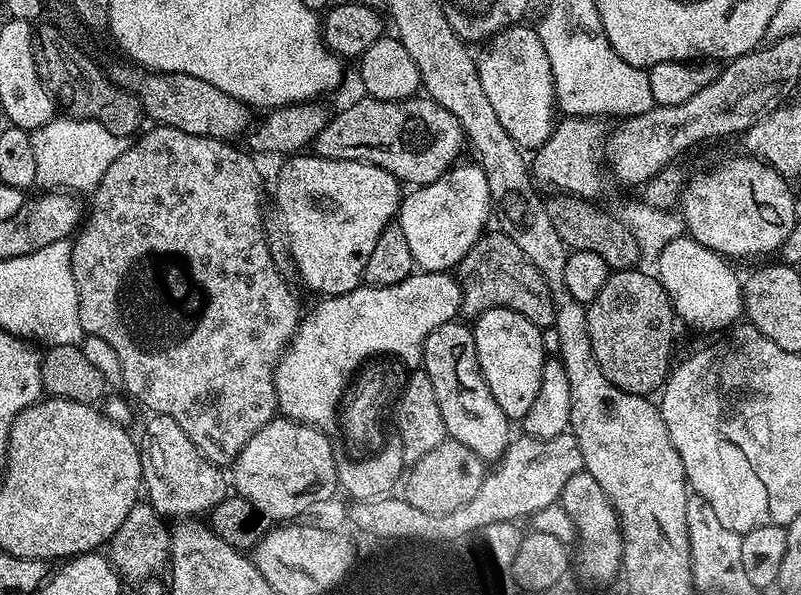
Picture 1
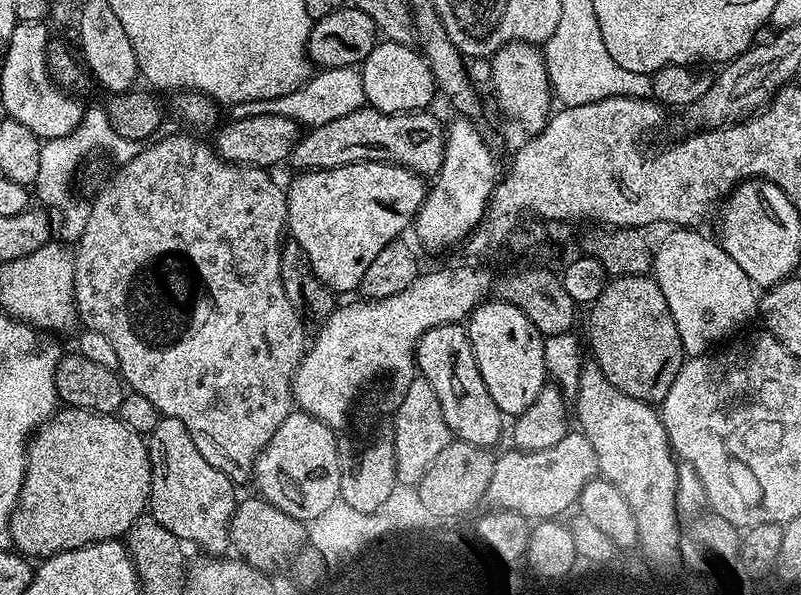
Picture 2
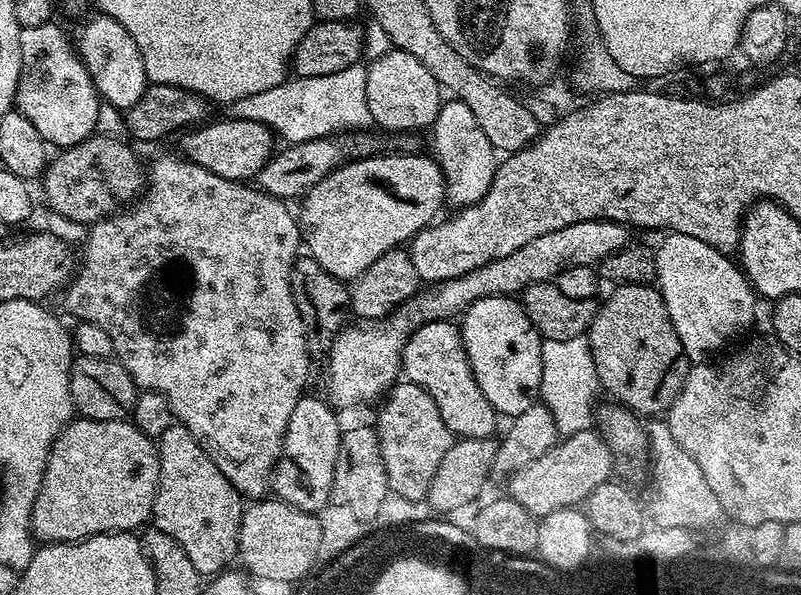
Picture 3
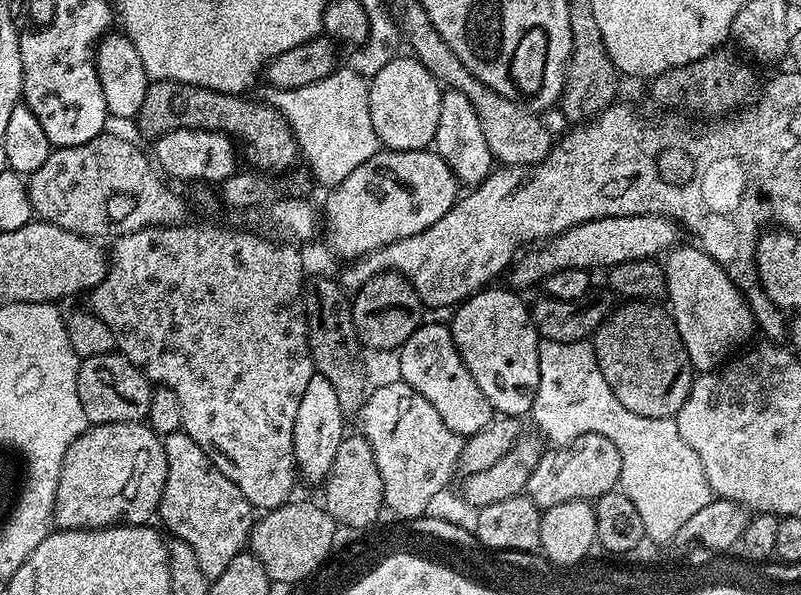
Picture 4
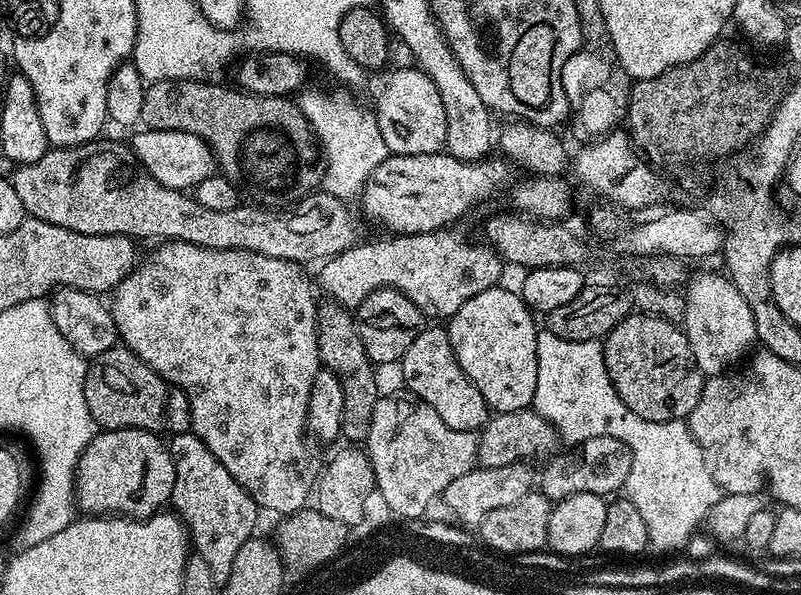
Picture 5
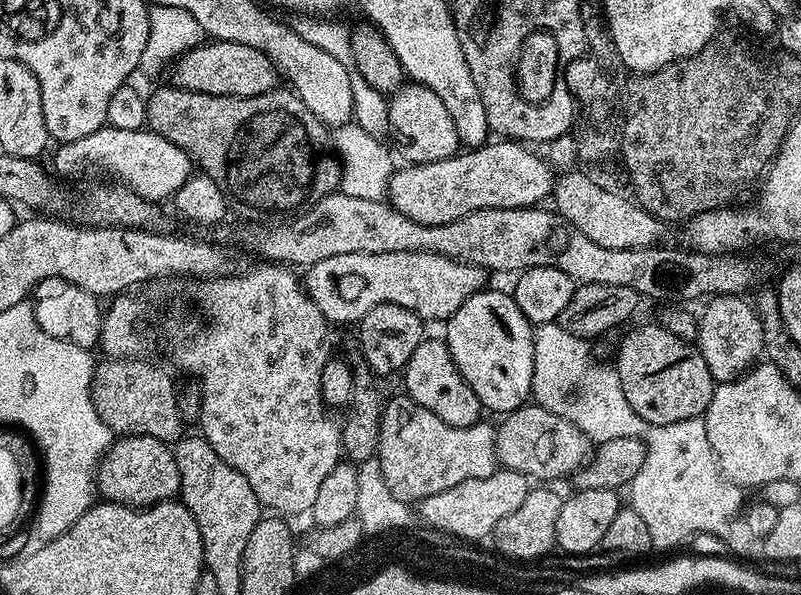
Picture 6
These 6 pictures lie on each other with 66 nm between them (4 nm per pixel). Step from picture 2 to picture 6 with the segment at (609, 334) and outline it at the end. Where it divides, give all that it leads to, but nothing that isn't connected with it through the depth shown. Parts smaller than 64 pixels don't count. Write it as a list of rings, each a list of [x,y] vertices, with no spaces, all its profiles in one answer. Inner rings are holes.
[[[659,322],[644,324],[641,328],[626,333],[620,340],[614,367],[622,382],[622,394],[626,394],[626,402],[630,402],[630,406],[634,406],[634,414],[638,414],[638,418],[642,418],[648,424],[695,420],[703,417],[710,406],[714,381],[700,349],[695,343],[670,334],[670,330],[663,328]]]

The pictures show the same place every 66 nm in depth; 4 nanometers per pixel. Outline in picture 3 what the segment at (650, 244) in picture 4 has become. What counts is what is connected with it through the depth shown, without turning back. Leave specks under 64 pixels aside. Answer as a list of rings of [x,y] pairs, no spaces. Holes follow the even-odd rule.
[[[579,220],[574,222],[574,226],[562,226],[562,230],[547,232],[542,234],[542,238],[533,238],[531,242],[526,242],[526,246],[514,250],[514,254],[506,254],[506,258],[498,258],[478,270],[470,270],[470,274],[443,280],[428,290],[432,292],[417,292],[392,315],[375,321],[371,326],[346,326],[337,334],[328,351],[323,395],[337,410],[364,404],[375,396],[383,397],[401,379],[404,347],[415,328],[427,320],[452,320],[459,317],[471,304],[482,298],[515,297],[532,284],[555,281],[556,275],[562,270],[570,270],[570,266],[599,265],[606,257],[629,247],[628,232],[629,225],[613,220]]]

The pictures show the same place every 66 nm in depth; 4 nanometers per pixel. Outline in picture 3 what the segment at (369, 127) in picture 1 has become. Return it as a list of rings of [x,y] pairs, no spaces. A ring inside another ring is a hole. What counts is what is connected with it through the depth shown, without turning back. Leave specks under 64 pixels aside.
[[[364,130],[346,131],[343,134],[314,138],[312,141],[302,141],[291,144],[275,153],[265,162],[258,175],[258,186],[271,196],[277,196],[282,201],[292,202],[292,199],[303,198],[322,178],[326,178],[333,168],[340,167],[345,162],[373,155],[372,140]]]

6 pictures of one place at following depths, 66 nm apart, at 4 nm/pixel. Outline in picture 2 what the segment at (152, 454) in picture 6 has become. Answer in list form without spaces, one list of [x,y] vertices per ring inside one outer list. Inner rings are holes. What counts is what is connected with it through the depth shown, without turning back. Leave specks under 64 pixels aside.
[[[67,406],[61,407],[59,410],[53,412],[52,417],[44,421],[32,433],[29,439],[28,465],[26,466],[26,474],[24,475],[24,485],[20,491],[16,509],[12,512],[12,521],[8,523],[8,530],[12,533],[12,544],[15,551],[23,554],[25,557],[33,558],[32,556],[40,556],[39,558],[47,558],[57,556],[58,553],[65,552],[66,550],[81,548],[87,544],[97,544],[103,540],[120,540],[127,537],[130,526],[134,526],[136,519],[145,515],[151,489],[152,467],[150,466],[150,458],[148,457],[148,445],[141,433],[130,430],[130,426],[126,426],[119,418],[112,414],[91,412],[90,410],[69,408]]]

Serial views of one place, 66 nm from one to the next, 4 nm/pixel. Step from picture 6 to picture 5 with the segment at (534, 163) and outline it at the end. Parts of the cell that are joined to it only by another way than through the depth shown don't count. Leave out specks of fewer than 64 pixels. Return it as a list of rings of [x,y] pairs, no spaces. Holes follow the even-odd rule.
[[[447,151],[435,152],[434,154],[414,154],[413,156],[394,156],[388,155],[380,165],[377,166],[377,169],[374,170],[369,176],[368,183],[365,185],[362,192],[358,196],[358,203],[360,202],[361,206],[364,207],[363,215],[369,216],[372,220],[377,220],[384,228],[389,228],[389,233],[392,234],[403,234],[406,236],[413,236],[414,234],[422,234],[423,232],[438,232],[444,229],[447,229],[449,226],[455,225],[452,224],[460,215],[463,214],[467,208],[472,208],[475,206],[479,200],[488,200],[500,187],[504,184],[504,179],[508,176],[509,165],[505,163],[503,159],[497,158],[498,160],[492,160],[493,158],[485,158],[483,160],[459,160],[454,158]]]

